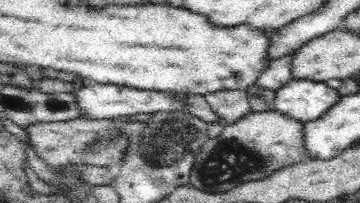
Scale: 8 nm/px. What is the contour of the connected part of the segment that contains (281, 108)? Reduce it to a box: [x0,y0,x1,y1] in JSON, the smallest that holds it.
[274,80,340,124]

